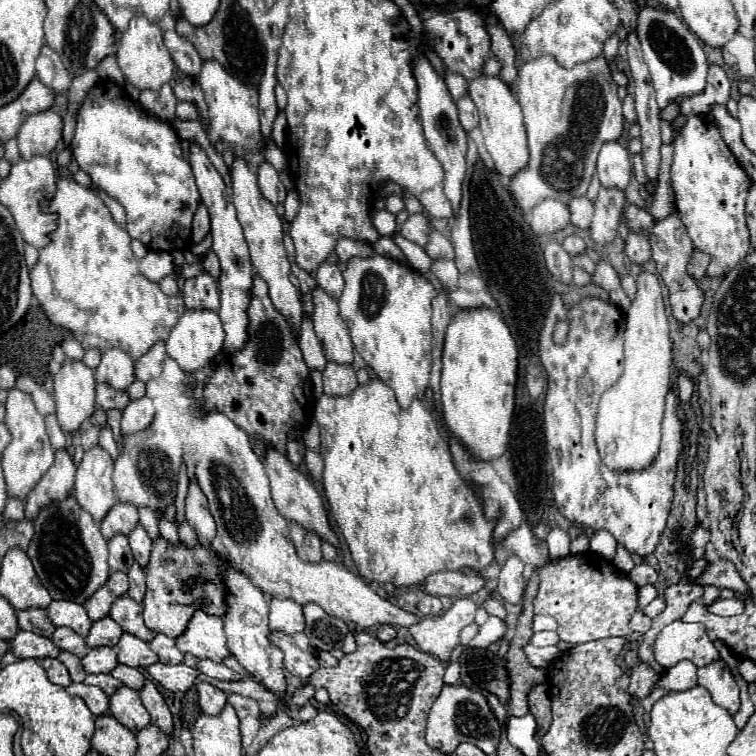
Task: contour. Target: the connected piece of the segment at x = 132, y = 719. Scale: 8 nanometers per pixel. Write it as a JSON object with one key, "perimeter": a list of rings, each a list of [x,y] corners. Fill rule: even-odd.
{"perimeter":[[[122,686],[112,698],[110,698],[110,714],[124,724],[134,734],[140,732],[150,724],[150,714],[144,708],[140,696],[136,690]]]}

